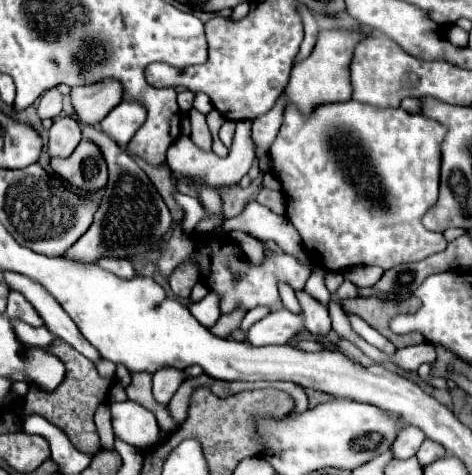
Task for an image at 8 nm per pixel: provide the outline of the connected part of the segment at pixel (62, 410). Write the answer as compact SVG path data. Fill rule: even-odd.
M56 339L54 345L50 345L48 349L64 361L64 365L66 365L66 383L60 385L54 393L44 393L44 391L40 391L32 385L28 395L22 399L22 415L24 413L26 415L40 413L40 416L64 431L68 435L70 443L78 451L94 455L94 453L100 451L100 439L98 439L93 420L94 411L102 401L108 401L108 385L112 385L112 381L102 379L98 375L96 367L92 365L92 361L88 361L84 355L76 353L76 349L72 349L62 339Z

